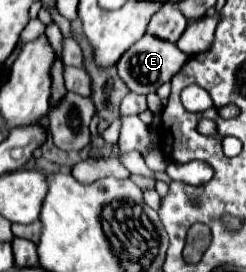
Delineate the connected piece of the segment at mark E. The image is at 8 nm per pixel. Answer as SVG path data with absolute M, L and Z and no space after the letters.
M144 35L140 41L136 41L118 61L118 75L122 77L122 81L128 85L130 91L134 93L154 93L162 83L170 81L180 69L182 65L188 61L188 55L184 51L180 51L174 43L170 41L162 41L154 35Z

